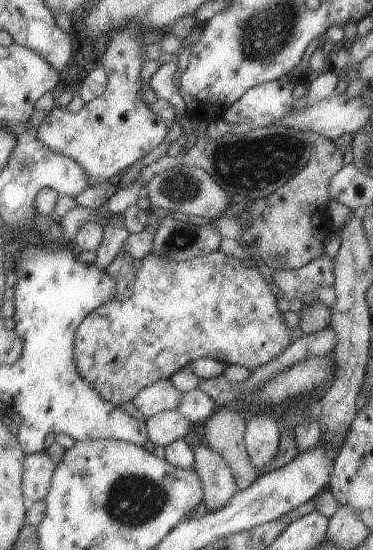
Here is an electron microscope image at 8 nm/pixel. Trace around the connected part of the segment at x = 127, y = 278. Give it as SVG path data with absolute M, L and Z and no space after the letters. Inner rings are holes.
M121 249L117 252L114 260L106 266L105 271L116 282L114 295L117 301L126 300L132 294L132 285L134 284L134 274L136 274L137 265L138 262Z

